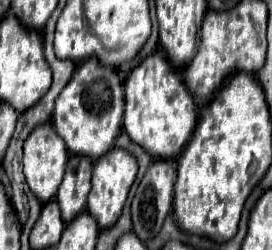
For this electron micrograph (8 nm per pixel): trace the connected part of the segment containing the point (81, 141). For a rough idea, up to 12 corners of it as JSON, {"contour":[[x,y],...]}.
{"contour":[[88,58],[56,98],[68,152],[96,160],[122,126],[124,82]]}

